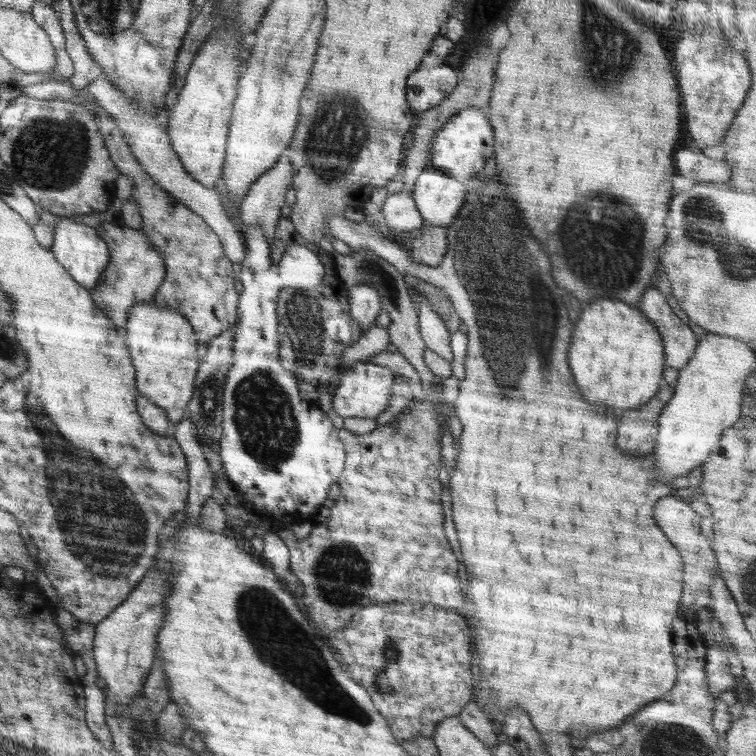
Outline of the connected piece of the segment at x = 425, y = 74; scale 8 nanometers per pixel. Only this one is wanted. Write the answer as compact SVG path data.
M447 63L436 67L416 68L406 82L408 104L414 113L437 107L460 82L459 72Z

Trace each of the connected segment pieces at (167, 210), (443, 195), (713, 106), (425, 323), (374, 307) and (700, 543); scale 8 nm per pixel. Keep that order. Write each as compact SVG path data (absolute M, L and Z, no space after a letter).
M52 77L49 81L24 86L22 92L22 95L30 98L62 98L92 109L109 157L122 174L134 178L135 183L130 200L139 207L142 230L158 249L165 262L165 277L154 296L154 304L158 307L171 308L184 315L193 326L198 342L208 342L234 325L238 320L239 301L239 294L234 287L238 276L236 264L226 258L218 235L206 224L206 221L166 192L164 188L160 188L142 168L137 158L131 153L115 119L96 102L87 103L87 100L91 98L89 94L84 89L76 89L66 79Z
M434 168L424 169L410 190L426 224L448 227L463 206L466 185Z
M708 30L684 32L676 46L674 58L678 86L682 88L682 110L686 110L690 136L702 149L720 144L752 84L746 60L732 48L724 50L724 44Z
M413 292L412 298L418 313L419 329L425 345L444 360L452 361L451 334L448 332L446 324L423 294Z
M356 284L347 289L349 316L364 332L376 324L376 318L382 310L378 292L371 284Z
M675 492L668 495L668 498L658 500L658 504L654 506L654 518L656 518L656 524L662 528L662 532L668 536L667 540L672 542L680 552L683 560L684 592L681 594L682 608L688 608L686 611L696 614L700 608L712 606L709 586L713 581L713 576L719 572L719 566L713 548L700 532L700 523L703 517L694 512L694 509L688 503L682 501L679 493Z

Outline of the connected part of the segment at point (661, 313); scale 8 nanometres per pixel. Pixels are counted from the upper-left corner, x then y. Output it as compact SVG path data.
M650 287L639 302L643 315L654 323L663 340L665 366L681 369L694 354L698 340L692 329L670 307L662 292Z

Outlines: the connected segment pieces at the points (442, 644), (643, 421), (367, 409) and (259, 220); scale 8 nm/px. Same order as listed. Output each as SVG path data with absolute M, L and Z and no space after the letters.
M416 600L372 604L362 608L362 612L358 612L349 622L342 630L328 634L328 642L342 664L346 664L344 667L348 676L366 688L374 706L388 720L394 738L432 737L439 722L456 717L472 700L472 640L470 630L464 628L464 618L454 610Z
M663 383L659 391L652 399L642 405L642 408L634 408L630 412L624 412L624 424L620 422L616 444L626 454L632 456L644 456L654 450L654 440L658 432L658 418L666 404L672 399L674 389Z
M369 361L355 364L345 372L343 379L337 386L332 399L332 409L343 420L351 417L376 419L389 405L390 389L396 375L388 367Z
M288 148L270 170L252 183L239 209L242 227L260 227L269 244L282 217L280 210L285 205L286 191L293 183L293 166L287 152Z

